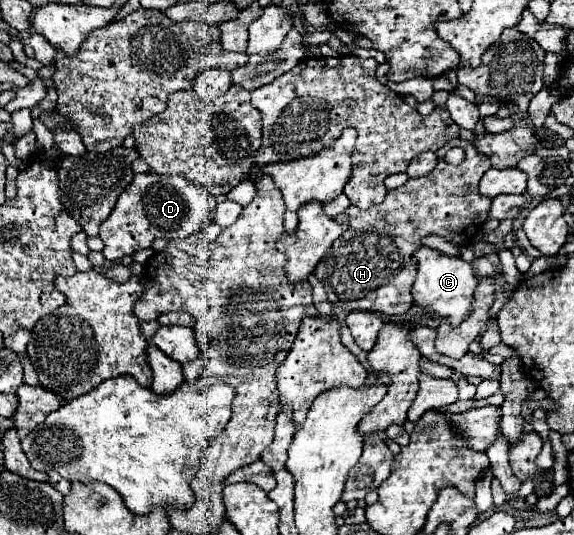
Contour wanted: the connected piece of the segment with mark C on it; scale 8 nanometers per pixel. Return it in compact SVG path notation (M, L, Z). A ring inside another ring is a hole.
M425 246L415 252L415 258L417 258L417 276L415 282L411 284L413 306L419 308L425 316L433 314L437 318L447 318L451 328L457 328L457 324L461 324L463 318L469 314L473 292L477 286L477 276L471 264L463 262L457 256L445 256Z

